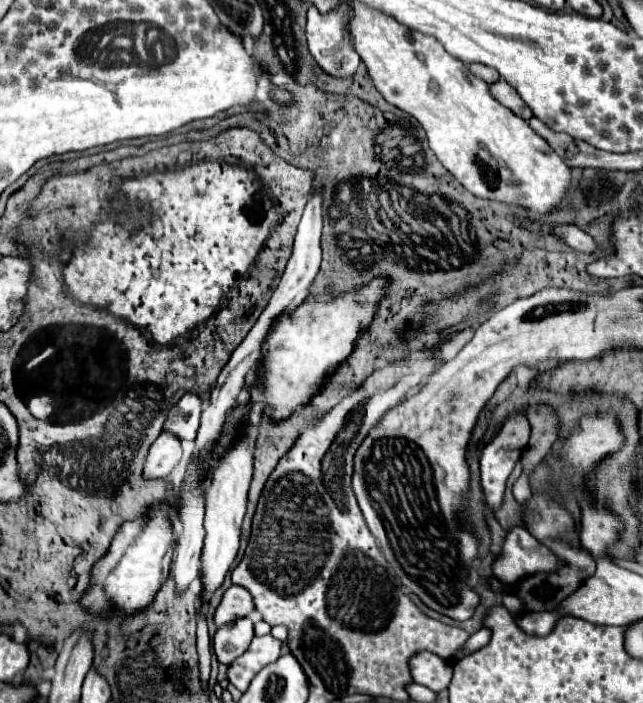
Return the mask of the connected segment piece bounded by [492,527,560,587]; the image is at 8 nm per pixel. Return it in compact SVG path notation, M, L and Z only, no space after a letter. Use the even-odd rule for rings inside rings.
M514 527L504 543L502 555L494 563L494 575L506 585L514 585L524 579L524 569L532 573L556 573L560 567L558 555L546 545L538 543L524 527Z

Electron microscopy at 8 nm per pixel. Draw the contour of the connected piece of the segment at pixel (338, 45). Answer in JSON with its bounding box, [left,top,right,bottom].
[308,5,360,77]

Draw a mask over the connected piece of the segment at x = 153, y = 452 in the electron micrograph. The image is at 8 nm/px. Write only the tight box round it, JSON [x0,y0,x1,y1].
[142,435,182,479]

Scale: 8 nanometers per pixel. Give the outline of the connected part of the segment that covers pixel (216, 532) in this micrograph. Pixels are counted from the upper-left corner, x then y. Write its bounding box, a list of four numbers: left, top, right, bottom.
[198,437,252,603]

